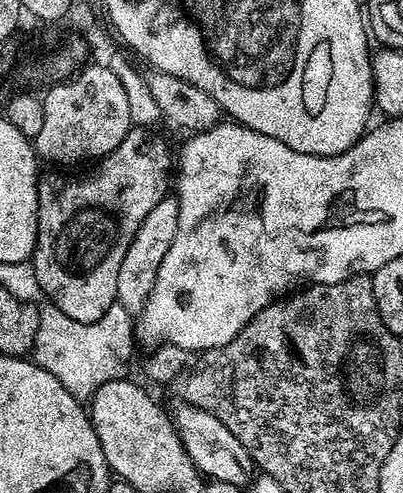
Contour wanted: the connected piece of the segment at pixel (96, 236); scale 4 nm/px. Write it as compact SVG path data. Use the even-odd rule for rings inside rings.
M132 126L131 132L125 137L125 141L121 141L121 145L117 145L117 149L113 149L113 153L109 153L104 159L98 160L96 167L99 168L92 175L85 176L84 179L66 179L63 175L44 174L38 180L39 216L37 217L37 241L35 242L33 256L35 279L39 282L40 289L51 298L48 299L50 306L61 309L61 313L65 313L65 317L73 317L73 321L92 323L101 317L105 317L105 313L117 301L117 273L121 269L121 261L125 258L125 249L129 249L137 229L141 229L141 221L145 221L145 217L149 217L149 212L157 205L157 201L168 198L167 182L170 179L172 182L173 179L173 151L167 148L167 143L161 136L154 135L153 132L155 131L146 126Z

